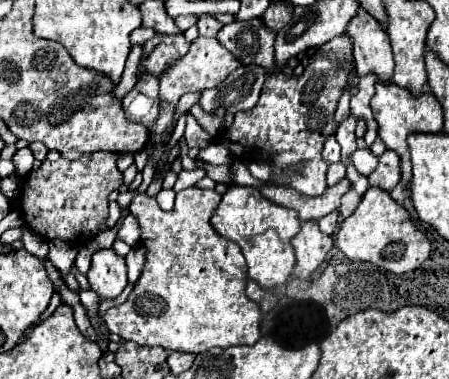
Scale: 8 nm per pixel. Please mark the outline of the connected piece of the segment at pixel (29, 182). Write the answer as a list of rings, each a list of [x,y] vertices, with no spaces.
[[[83,154],[77,160],[45,160],[37,170],[31,170],[21,186],[23,220],[45,240],[65,240],[83,244],[99,234],[109,216],[109,194],[119,188],[121,172],[115,164],[117,154]]]

